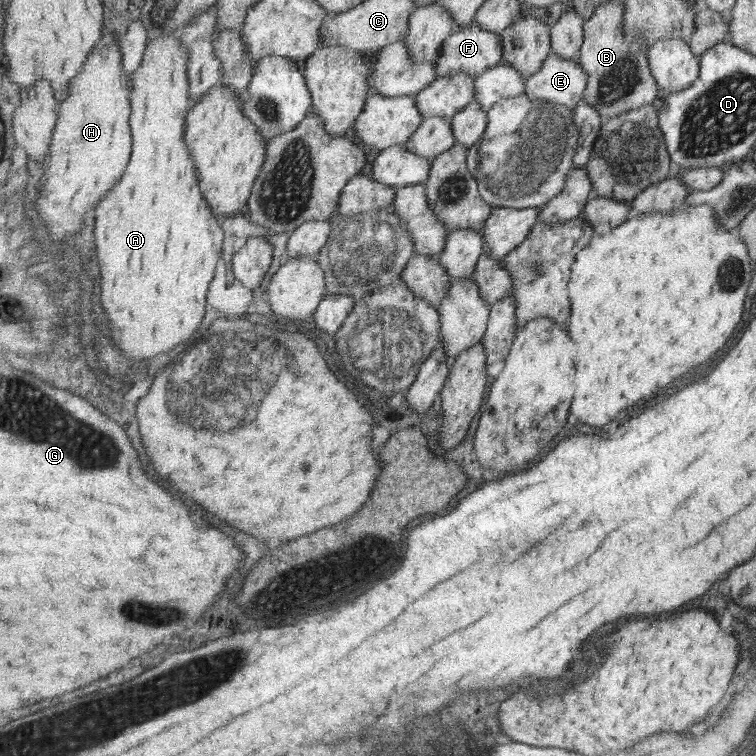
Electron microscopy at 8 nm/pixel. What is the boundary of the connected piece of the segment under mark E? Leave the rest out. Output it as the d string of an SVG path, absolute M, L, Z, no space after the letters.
M551 52L541 70L527 78L525 94L574 109L585 96L588 84L589 72L581 62Z

